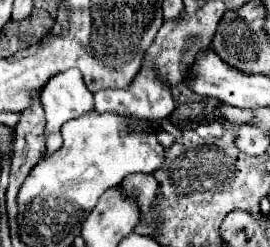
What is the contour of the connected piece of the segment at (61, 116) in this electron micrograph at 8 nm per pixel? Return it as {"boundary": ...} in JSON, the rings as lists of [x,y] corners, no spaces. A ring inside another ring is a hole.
{"boundary":[[[67,70],[47,82],[41,92],[41,104],[47,116],[47,156],[57,152],[63,144],[61,126],[67,120],[85,116],[93,110],[93,94],[87,90],[79,70]]]}

